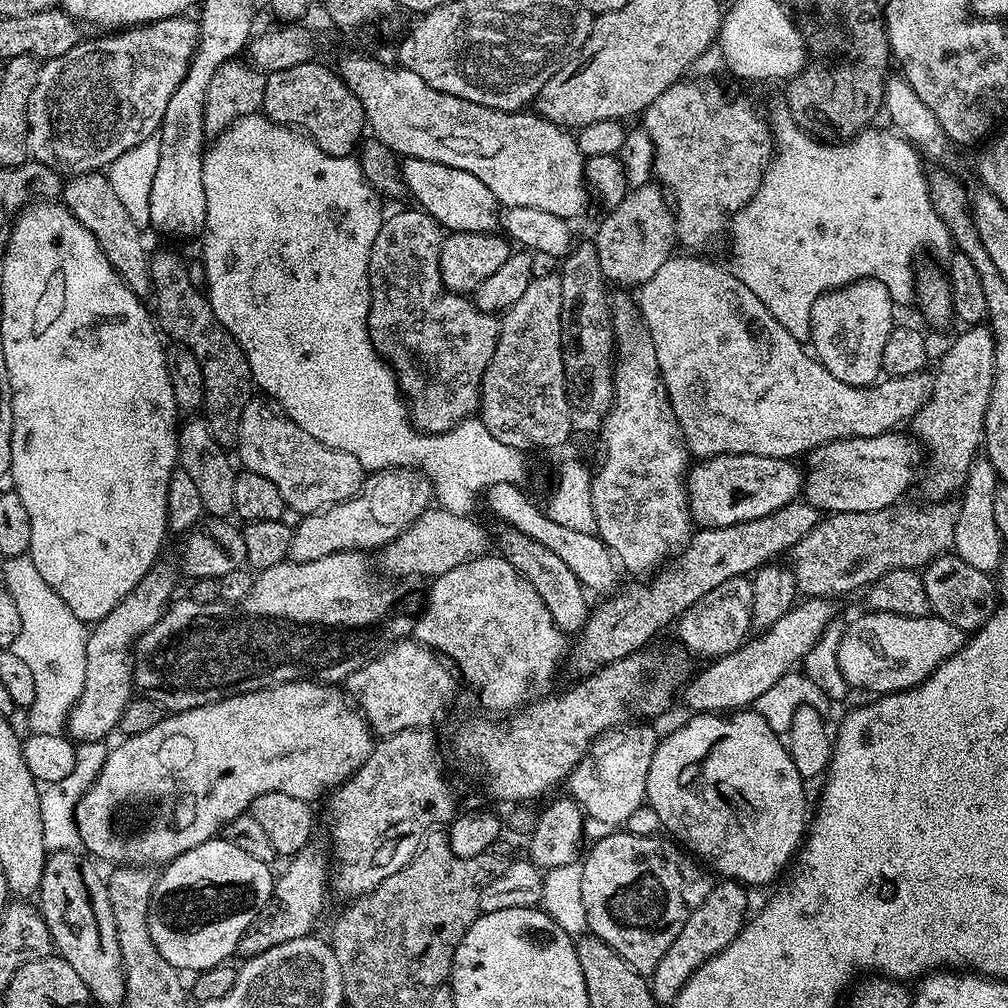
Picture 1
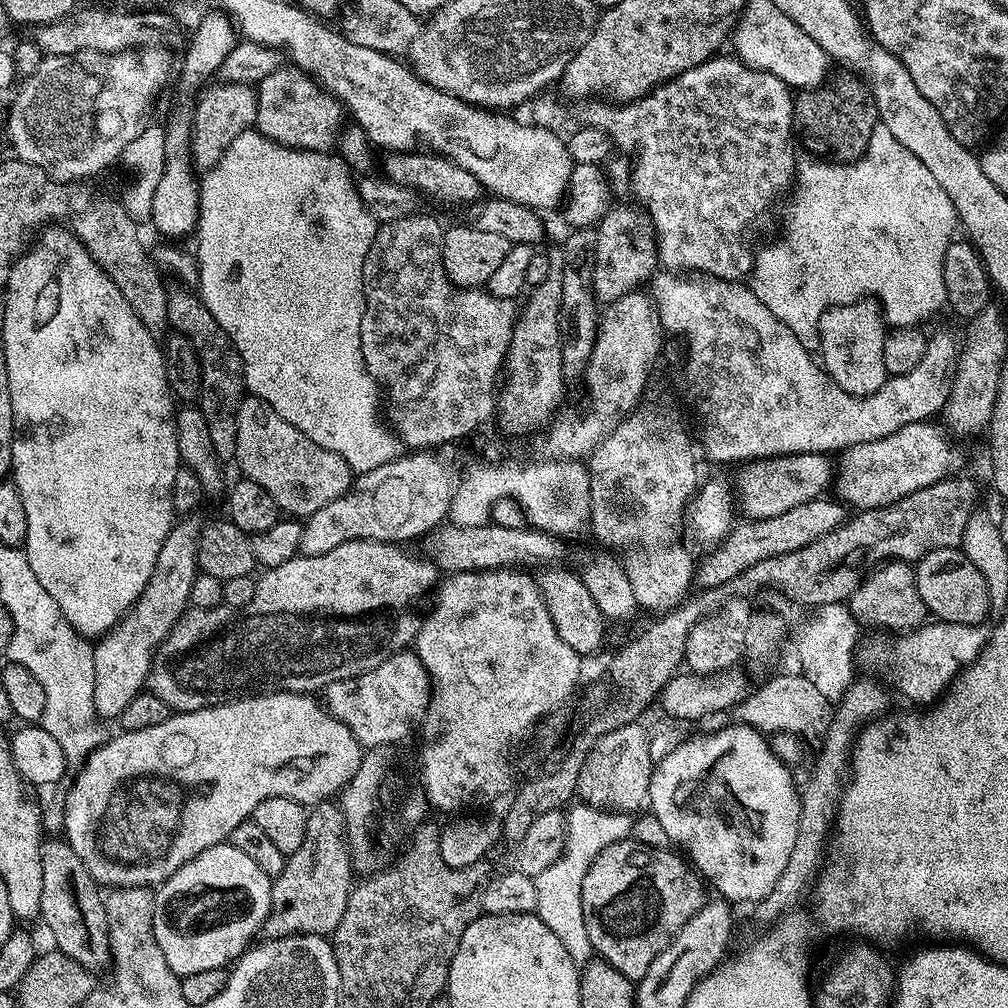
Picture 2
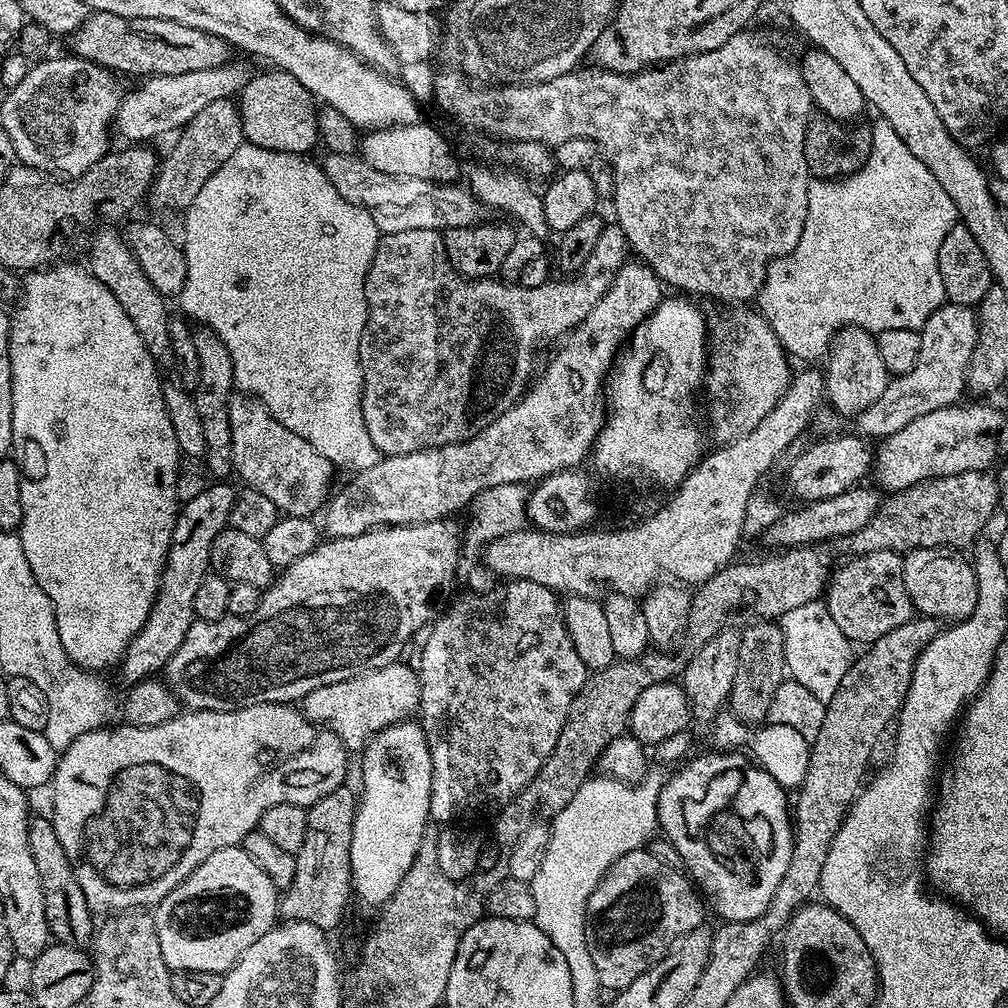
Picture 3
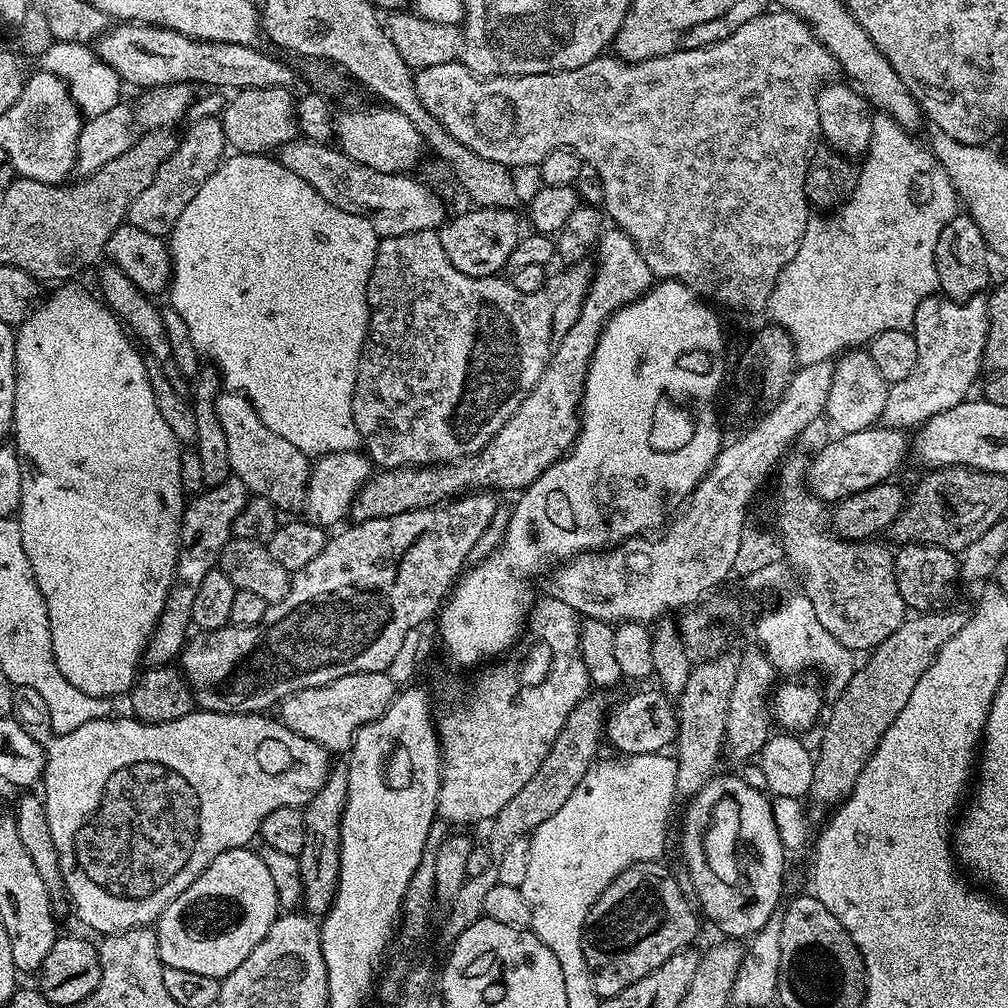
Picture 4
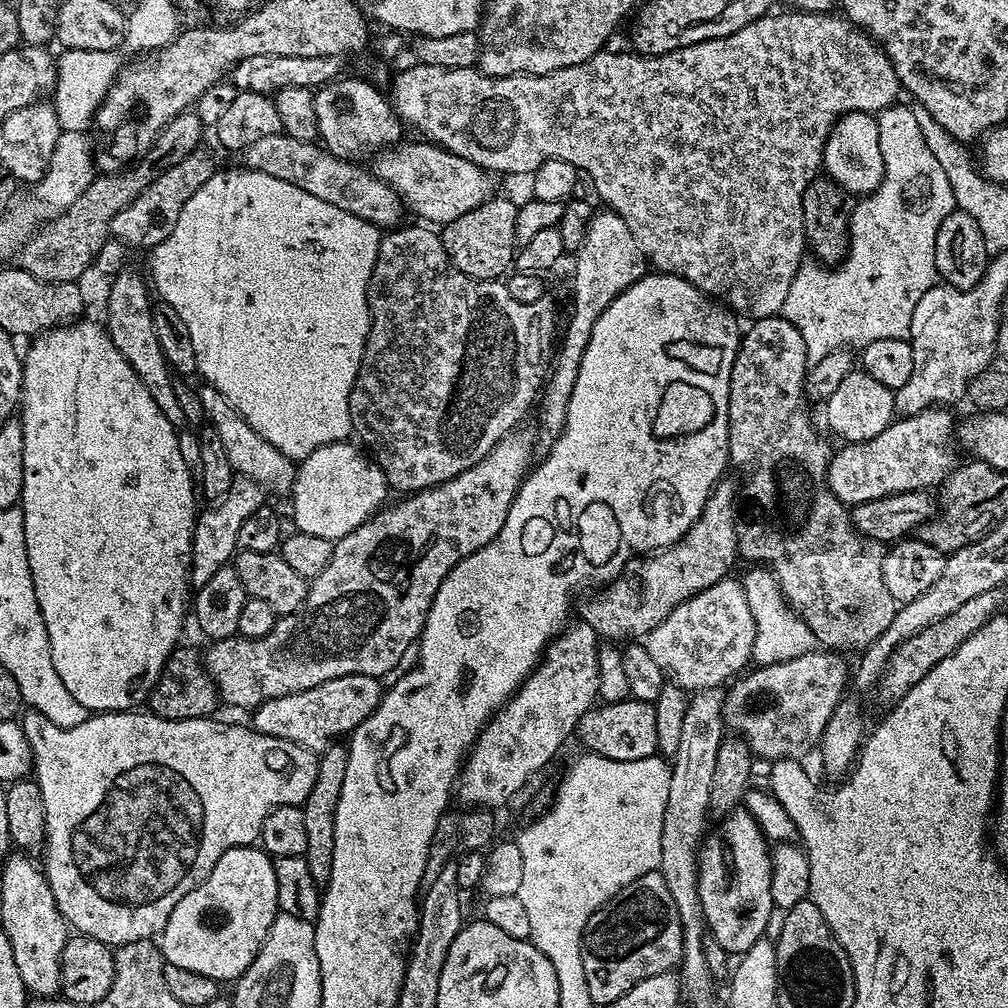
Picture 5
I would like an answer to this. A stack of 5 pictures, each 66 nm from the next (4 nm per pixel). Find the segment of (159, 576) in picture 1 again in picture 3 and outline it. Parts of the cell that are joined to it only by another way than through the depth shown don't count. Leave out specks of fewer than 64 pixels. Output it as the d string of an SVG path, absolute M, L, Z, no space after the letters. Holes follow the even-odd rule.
M220 480L209 483L199 496L183 503L177 511L176 525L172 541L168 547L168 557L164 563L164 572L160 575L160 589L156 591L156 597L152 603L152 609L148 615L148 621L134 634L134 638L126 646L124 657L119 662L118 671L124 675L125 685L137 684L139 680L147 680L163 673L164 667L174 656L174 650L182 646L182 638L186 638L186 630L190 630L192 621L196 619L194 614L194 594L198 591L198 586L202 586L202 578L209 575L212 564L212 547L218 538L218 534L224 528L229 527L228 519L230 510L236 501L237 489L228 485L227 481Z

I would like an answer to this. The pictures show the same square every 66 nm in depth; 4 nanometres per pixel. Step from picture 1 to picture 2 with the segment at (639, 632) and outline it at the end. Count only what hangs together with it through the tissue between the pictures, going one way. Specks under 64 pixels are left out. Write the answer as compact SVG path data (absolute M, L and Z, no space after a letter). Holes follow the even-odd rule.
M835 498L802 502L802 506L793 506L786 510L786 514L778 514L774 518L745 519L744 524L737 523L728 531L701 564L699 561L694 572L695 583L701 584L699 587L704 590L723 589L738 574L750 570L750 566L758 566L758 562L766 562L766 558L794 554L794 550L802 550L802 546L810 546L810 542L830 534L830 530L843 524L845 519L845 505Z

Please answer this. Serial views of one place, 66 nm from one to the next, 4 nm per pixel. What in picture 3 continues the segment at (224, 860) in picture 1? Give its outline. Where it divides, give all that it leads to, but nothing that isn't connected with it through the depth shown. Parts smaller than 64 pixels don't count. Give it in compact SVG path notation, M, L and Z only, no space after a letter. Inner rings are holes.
M242 846L214 850L202 866L198 866L185 880L162 902L155 905L154 915L158 926L158 942L162 946L162 958L166 958L172 970L210 970L221 974L233 968L250 950L253 942L258 942L262 934L275 928L278 923L278 889L270 878L266 878L266 870L258 866L258 862Z

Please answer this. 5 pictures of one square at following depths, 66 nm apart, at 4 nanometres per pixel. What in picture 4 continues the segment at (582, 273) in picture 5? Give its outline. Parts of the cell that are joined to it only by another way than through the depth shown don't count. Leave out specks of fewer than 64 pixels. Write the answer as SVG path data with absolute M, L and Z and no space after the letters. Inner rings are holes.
M615 226L605 227L604 233L596 241L594 249L594 271L592 284L582 304L582 310L578 314L578 322L566 330L566 338L558 342L558 350L550 358L546 370L542 370L542 378L526 394L526 402L518 406L518 410L494 434L492 441L487 444L476 456L468 456L464 460L458 460L455 464L437 464L435 466L413 466L411 468L389 468L375 473L356 496L351 505L350 516L353 521L373 520L374 518L390 518L394 514L402 514L419 508L432 508L436 504L443 504L449 500L455 500L457 496L465 495L469 490L497 490L496 488L517 488L523 490L529 488L539 476L542 475L551 464L557 464L565 456L580 432L580 418L584 403L584 383L588 373L588 363L592 361L602 330L608 324L608 319L620 308L625 308L630 302L644 295L654 283L654 277L650 266L646 266L646 258L638 250L638 246L621 228Z

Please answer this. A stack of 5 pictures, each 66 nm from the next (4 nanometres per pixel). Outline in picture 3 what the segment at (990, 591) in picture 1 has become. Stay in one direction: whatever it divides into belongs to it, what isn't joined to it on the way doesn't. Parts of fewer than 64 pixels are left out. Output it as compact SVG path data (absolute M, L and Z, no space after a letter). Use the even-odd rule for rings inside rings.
M916 548L903 553L902 582L906 582L906 594L910 594L912 607L919 615L931 616L940 622L959 622L974 614L974 606L978 606L978 578L973 561L964 555L955 548Z

